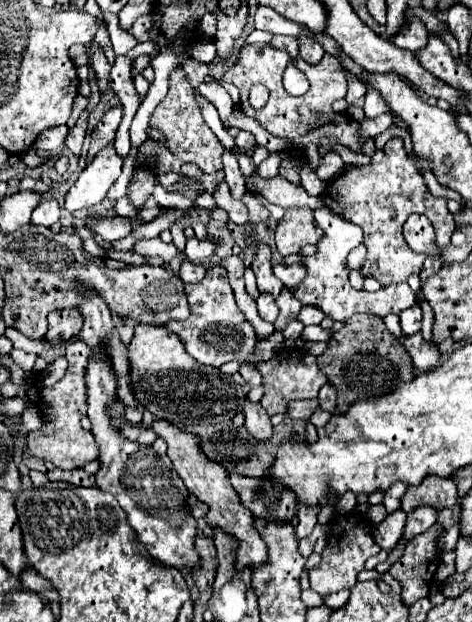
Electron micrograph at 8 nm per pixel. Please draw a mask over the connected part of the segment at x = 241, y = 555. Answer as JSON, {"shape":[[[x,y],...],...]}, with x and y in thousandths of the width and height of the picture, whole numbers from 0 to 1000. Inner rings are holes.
{"shape":[[[328,677],[324,680],[324,693],[354,712],[354,732],[358,738],[367,741],[367,751],[375,757],[375,764],[388,770],[392,783],[426,805],[443,815],[439,828],[434,828],[434,838],[443,841],[443,847],[451,850],[468,850],[472,857],[489,860],[502,867],[502,886],[498,886],[498,918],[515,918],[515,915],[536,915],[544,908],[561,908],[570,899],[566,899],[566,876],[561,870],[553,867],[540,841],[536,841],[536,825],[511,812],[494,780],[485,777],[485,764],[481,757],[456,744],[456,741],[443,741],[439,735],[430,735],[426,728],[426,719],[422,719],[422,706],[409,703],[405,696],[388,696],[379,693],[375,686],[358,683],[354,677]]]}

